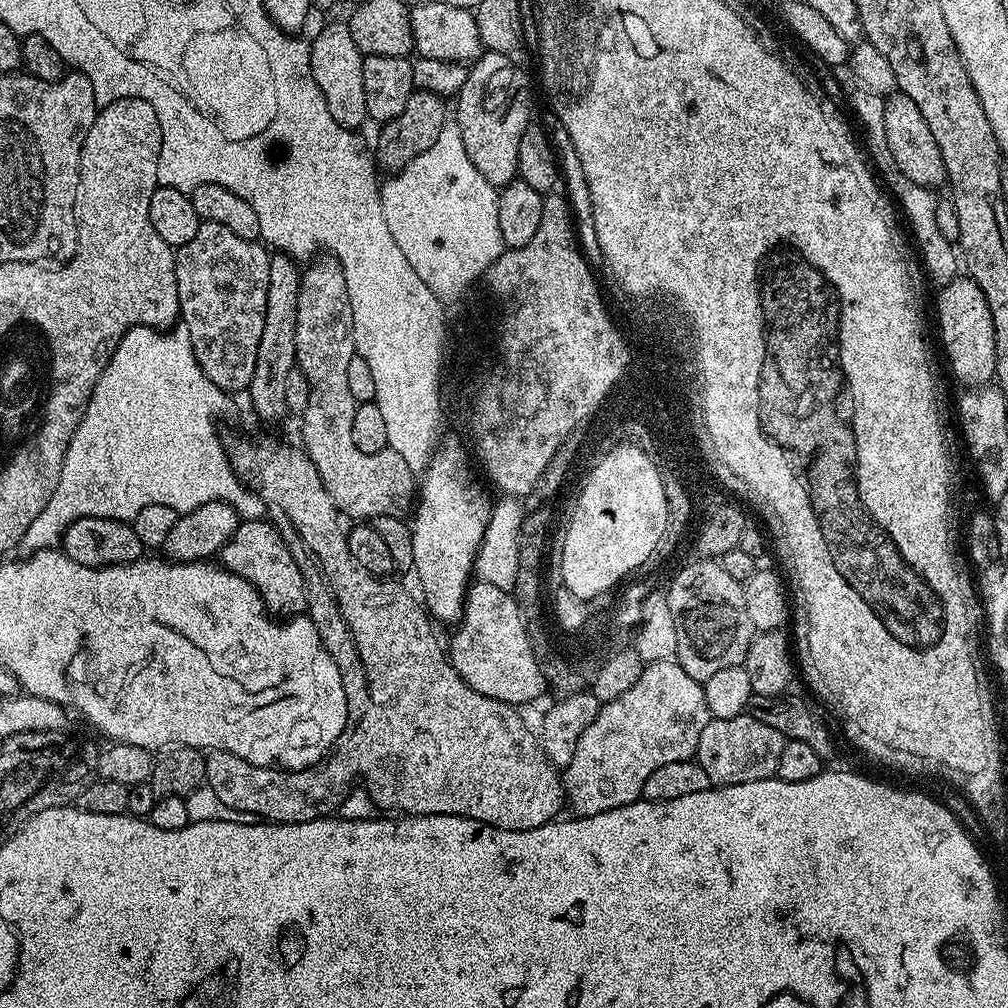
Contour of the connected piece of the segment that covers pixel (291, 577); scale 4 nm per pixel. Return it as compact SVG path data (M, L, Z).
M267 519L241 520L238 530L220 549L218 560L229 572L246 578L260 591L261 596L292 596L297 609L304 610L308 606L308 593L304 586L304 579L298 570L296 560L290 550L284 545L280 532Z

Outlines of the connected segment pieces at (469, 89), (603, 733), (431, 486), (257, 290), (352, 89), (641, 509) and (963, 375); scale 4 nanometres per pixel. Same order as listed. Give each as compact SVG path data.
M485 51L481 55L480 59L475 61L468 68L468 77L466 82L462 86L462 90L455 97L454 103L456 103L456 116L454 116L454 123L462 130L462 142L466 145L466 154L470 154L470 162L474 162L474 166L478 166L478 174L482 174L482 178L486 178L486 182L490 182L492 187L499 190L504 187L505 184L511 182L511 180L517 179L518 176L518 142L522 138L522 130L526 130L526 126L530 123L530 117L528 116L532 112L532 92L528 89L528 76L515 64L511 55L503 52L489 52Z
M675 659L645 664L638 682L634 682L634 686L626 690L626 694L607 701L594 722L590 722L590 726L582 730L582 738L578 738L574 758L570 758L567 768L562 772L567 807L572 807L576 816L593 816L606 810L614 810L618 806L633 804L641 799L646 778L650 778L650 774L654 774L658 766L695 757L698 738L702 738L702 730L706 730L709 719L706 694L701 681L690 678L690 674L686 674L686 670L682 670Z
M456 444L437 447L427 472L419 481L418 503L414 508L416 517L410 520L416 563L414 576L420 579L420 588L424 591L423 607L433 621L441 620L449 626L455 625L464 612L476 555L494 507L493 501L490 498L488 501L484 493L485 485L469 453L465 449L464 452Z
M205 220L201 223L198 234L194 234L194 238L190 238L190 242L186 242L180 248L175 249L175 253L178 302L180 303L179 319L190 334L190 346L194 350L194 358L200 369L206 374L206 378L210 382L214 382L214 386L218 386L226 394L243 393L247 389L248 383L254 378L254 362L258 362L258 342L262 342L262 326L266 323L266 290L270 290L270 262L272 261L269 249L263 243L238 238L238 234L226 230L226 226L222 226L218 222Z
M347 23L328 24L316 37L311 37L310 66L314 82L318 82L318 90L322 90L322 98L326 98L326 106L330 106L334 122L343 128L360 130L368 120L366 90L362 86L364 58L364 53L358 50L358 46L354 46L354 38L350 38Z
M633 442L617 443L608 451L605 451L600 457L602 457L601 460L593 466L592 473L585 478L584 485L580 488L580 493L575 497L578 502L578 506L574 508L576 519L573 520L573 529L568 535L568 546L565 549L565 554L558 560L560 576L564 579L562 588L576 595L580 601L585 602L592 602L595 596L600 596L603 592L610 591L612 587L616 588L624 576L631 576L637 570L643 569L640 567L642 567L651 556L655 557L657 555L656 547L658 546L658 538L662 537L662 532L666 530L668 526L666 490L663 488L663 479L660 477L660 471L656 467L656 462L653 457L645 452L639 444Z
M957 278L943 285L939 289L940 297L936 300L936 320L940 323L940 340L944 343L944 352L948 355L948 364L952 367L952 372L958 379L964 383L964 386L976 386L981 382L988 382L996 375L996 343L994 342L994 318L990 314L990 306L986 302L986 294L982 294L982 290L978 287L971 278Z

